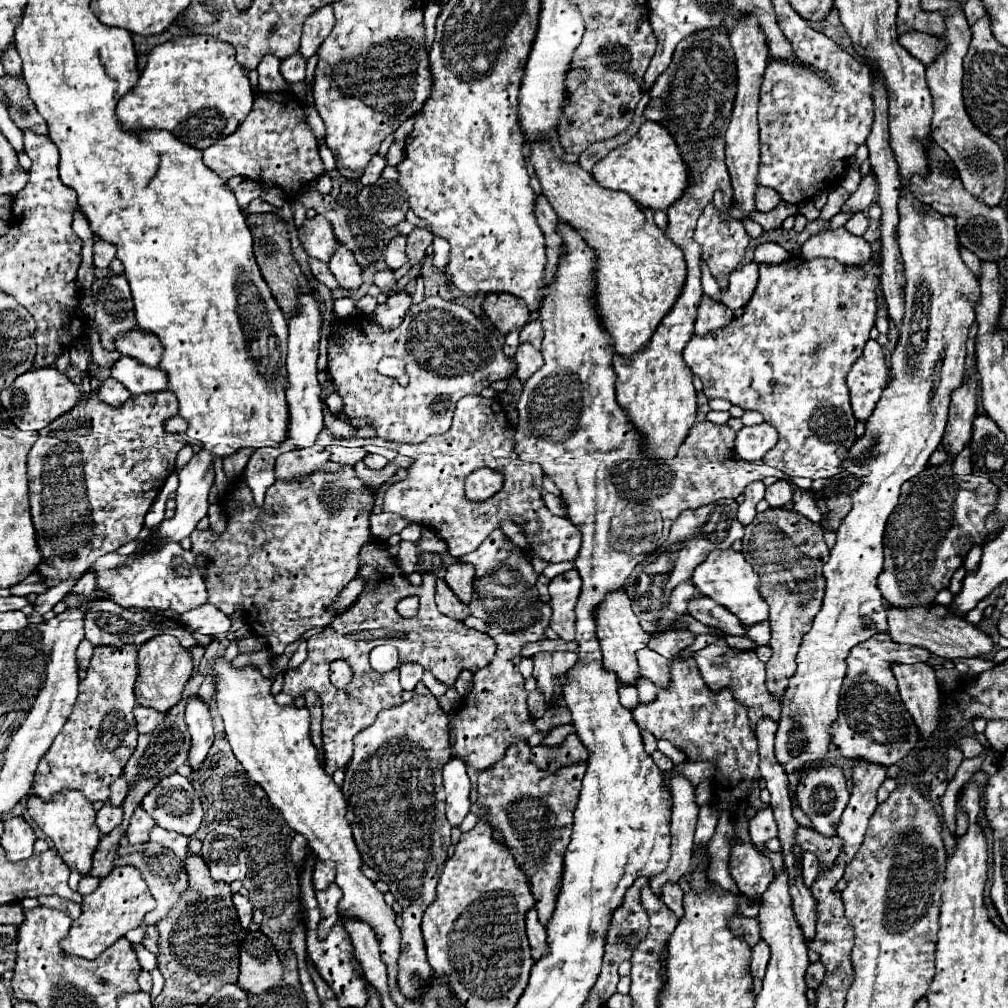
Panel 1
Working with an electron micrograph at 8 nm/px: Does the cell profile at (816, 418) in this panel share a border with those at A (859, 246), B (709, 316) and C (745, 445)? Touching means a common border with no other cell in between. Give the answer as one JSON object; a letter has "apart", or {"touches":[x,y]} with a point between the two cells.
{"A":{"touches":[830,258]},"B":{"touches":[715,329]},"C":{"touches":[777,439]}}

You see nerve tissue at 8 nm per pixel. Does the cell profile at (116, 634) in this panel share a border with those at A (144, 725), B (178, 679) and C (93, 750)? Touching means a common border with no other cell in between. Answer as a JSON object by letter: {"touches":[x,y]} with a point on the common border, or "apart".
{"A":"apart","B":{"touches":[167,634]},"C":{"touches":[117,646]}}

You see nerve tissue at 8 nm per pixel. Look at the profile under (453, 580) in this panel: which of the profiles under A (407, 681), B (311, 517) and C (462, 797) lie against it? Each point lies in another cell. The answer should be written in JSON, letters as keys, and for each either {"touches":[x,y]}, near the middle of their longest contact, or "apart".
{"A":"apart","B":"apart","C":"apart"}

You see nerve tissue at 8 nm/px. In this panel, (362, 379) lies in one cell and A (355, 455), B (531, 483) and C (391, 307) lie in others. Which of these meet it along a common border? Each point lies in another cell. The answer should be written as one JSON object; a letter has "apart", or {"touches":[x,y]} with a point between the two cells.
{"A":"apart","B":{"touches":[447,429]},"C":{"touches":[390,328]}}

